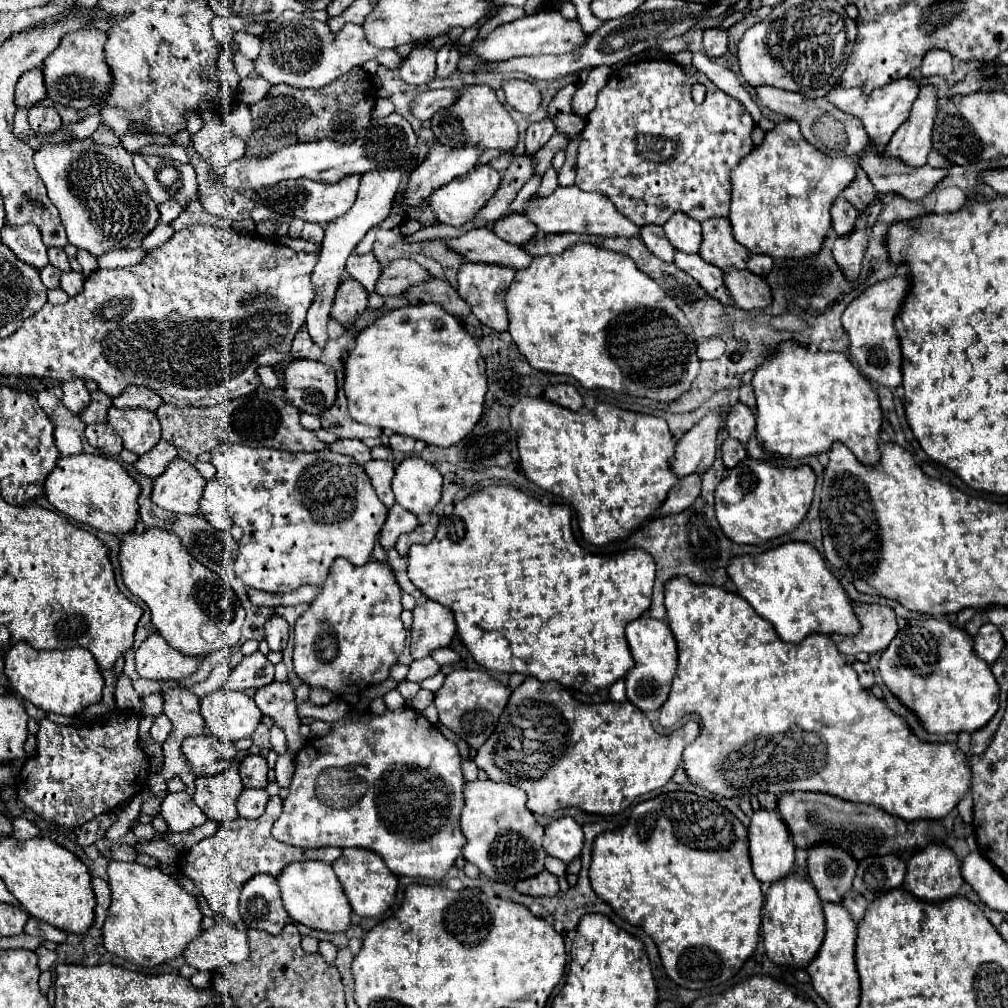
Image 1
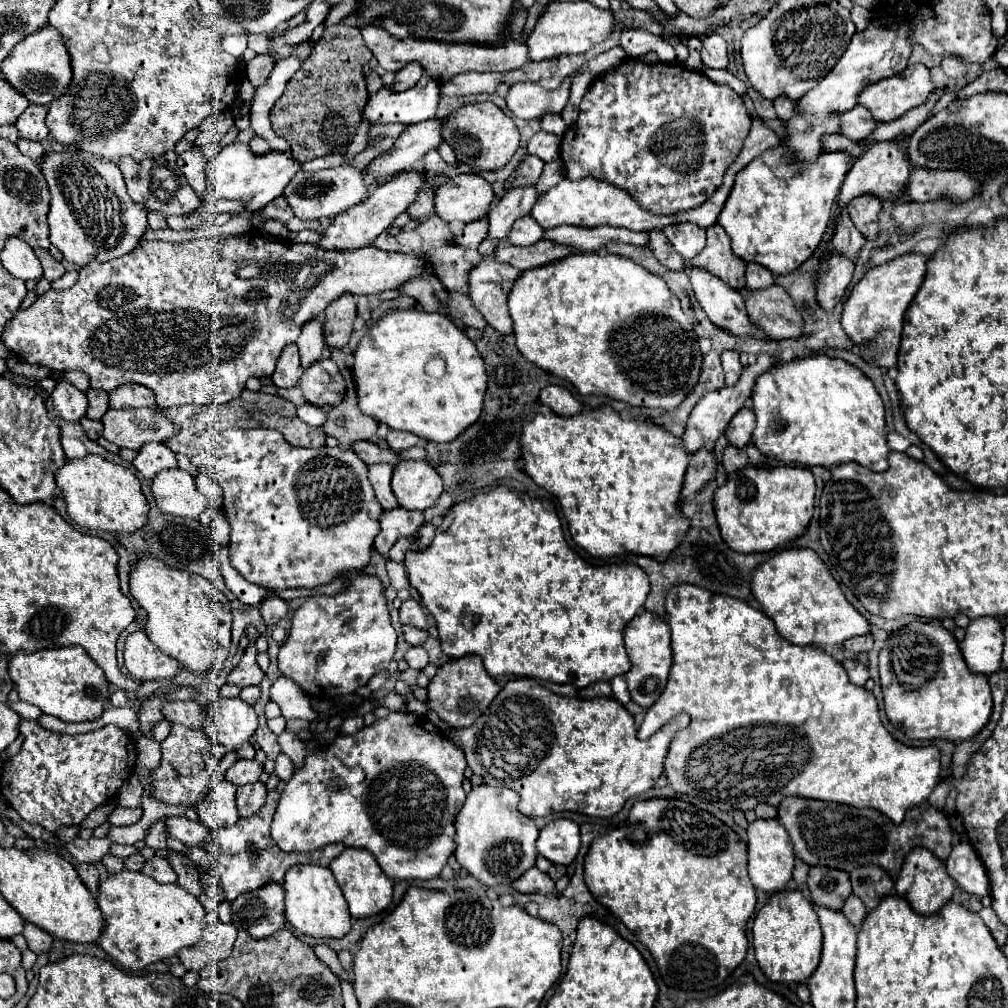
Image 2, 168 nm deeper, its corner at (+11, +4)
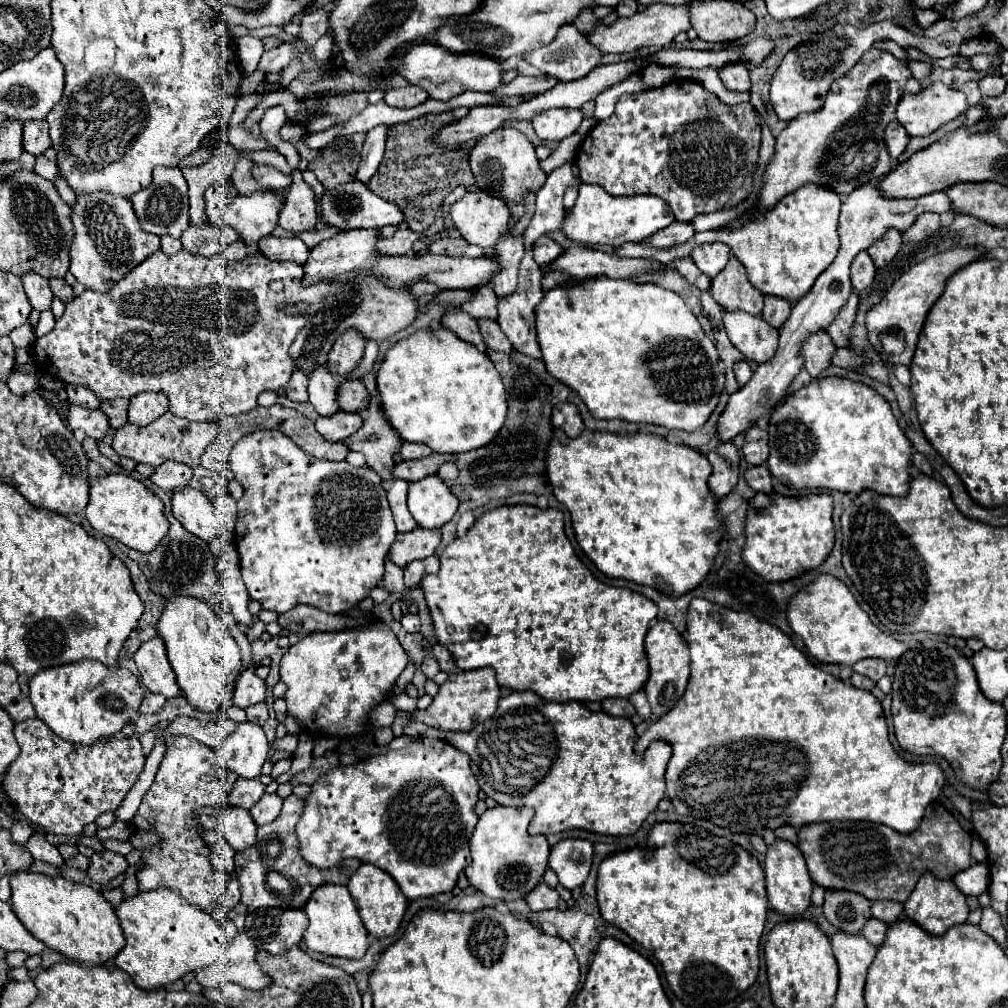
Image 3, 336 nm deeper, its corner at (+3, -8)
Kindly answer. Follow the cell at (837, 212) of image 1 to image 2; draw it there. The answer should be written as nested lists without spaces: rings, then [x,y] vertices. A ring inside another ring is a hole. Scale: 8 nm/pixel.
[[[847,214],[839,216],[839,224],[835,224],[835,232],[831,232],[831,248],[849,258],[857,258],[863,242],[865,242],[865,238],[851,224],[851,218]]]

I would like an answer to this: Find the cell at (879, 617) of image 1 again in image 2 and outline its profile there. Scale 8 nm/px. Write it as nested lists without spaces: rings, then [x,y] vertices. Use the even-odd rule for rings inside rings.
[[[863,634],[863,636],[855,636],[851,640],[843,642],[843,648],[847,652],[869,652],[873,648],[873,636],[871,634]]]

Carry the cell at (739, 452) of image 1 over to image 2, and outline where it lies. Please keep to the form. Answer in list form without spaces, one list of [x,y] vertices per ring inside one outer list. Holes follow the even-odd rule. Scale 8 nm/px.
[[[727,446],[727,448],[723,450],[723,458],[721,458],[721,462],[723,462],[723,468],[731,474],[731,472],[741,470],[741,468],[747,466],[747,454],[745,454],[743,448]]]

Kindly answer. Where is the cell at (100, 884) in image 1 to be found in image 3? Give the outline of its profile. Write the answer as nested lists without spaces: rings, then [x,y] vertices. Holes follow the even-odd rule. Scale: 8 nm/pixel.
[[[103,850],[103,852],[97,852],[89,858],[89,868],[87,868],[87,874],[93,882],[97,884],[107,884],[109,880],[113,880],[115,876],[123,874],[123,870],[127,868],[127,862],[121,854],[115,854],[115,852],[109,852],[109,850]]]

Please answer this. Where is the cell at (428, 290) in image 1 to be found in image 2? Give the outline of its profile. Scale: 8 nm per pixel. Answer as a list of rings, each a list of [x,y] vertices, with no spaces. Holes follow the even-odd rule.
[[[449,292],[447,296],[447,312],[453,320],[463,322],[463,326],[473,326],[473,328],[485,328],[487,322],[483,316],[475,310],[471,300],[465,294],[459,292]]]

